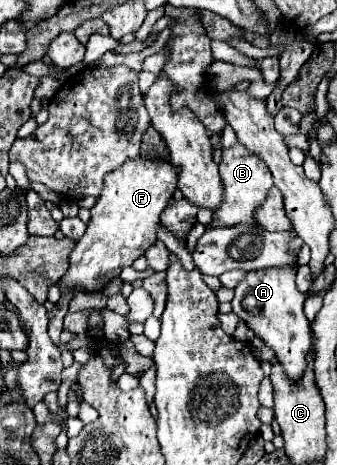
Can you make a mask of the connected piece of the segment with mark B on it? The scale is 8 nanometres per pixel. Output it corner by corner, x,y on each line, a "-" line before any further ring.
236,143
230,149
222,151
220,161
220,177
224,185
224,203
214,215
214,221
210,227
230,227
236,223
256,223
254,221
254,209
264,201
268,189
272,187
272,173
268,173
268,167
260,157
254,153
248,153
240,143

